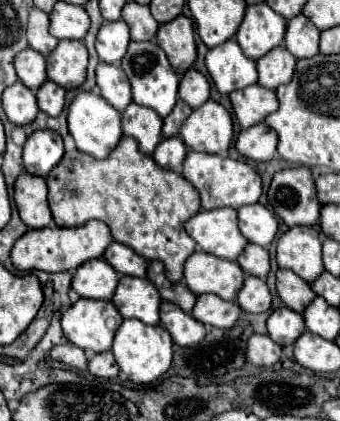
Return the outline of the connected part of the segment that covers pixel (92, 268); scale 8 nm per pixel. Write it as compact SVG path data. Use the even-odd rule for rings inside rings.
M102 257L80 265L72 277L72 289L86 299L112 299L116 285L116 269L112 269Z

